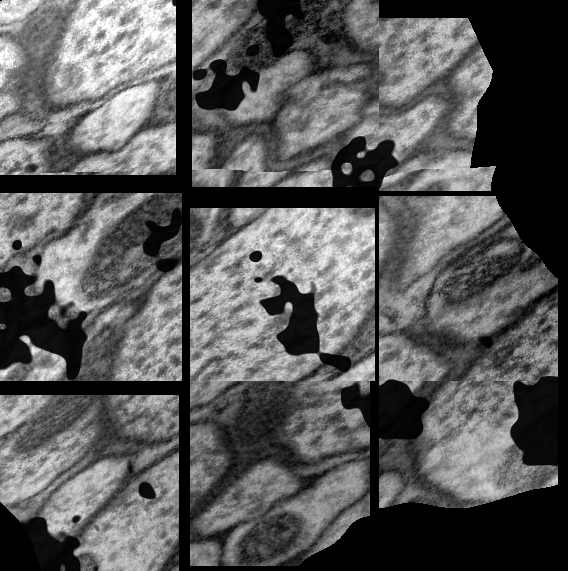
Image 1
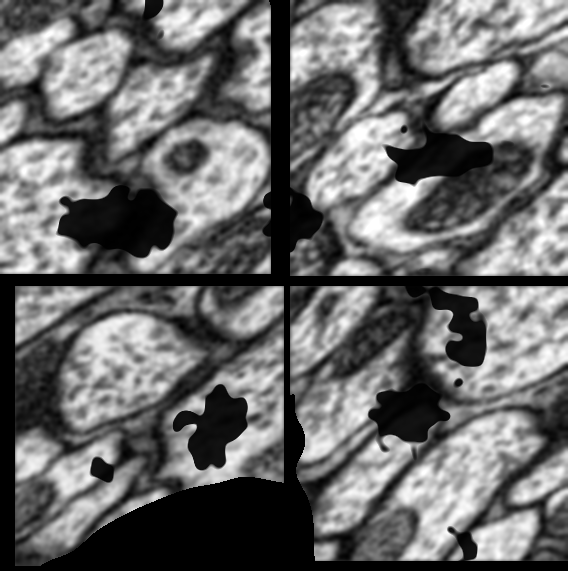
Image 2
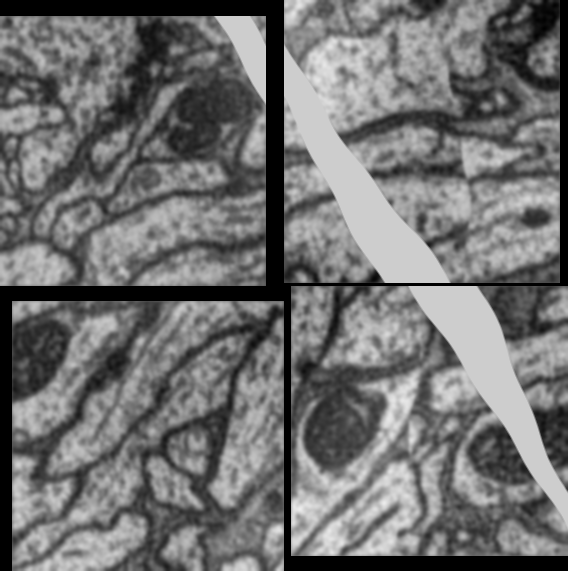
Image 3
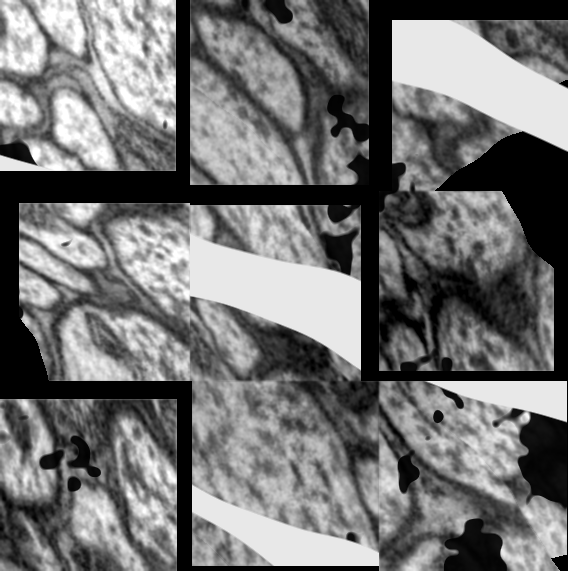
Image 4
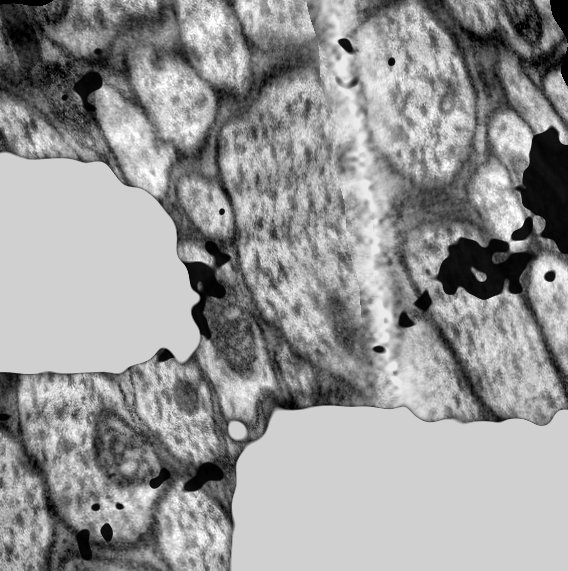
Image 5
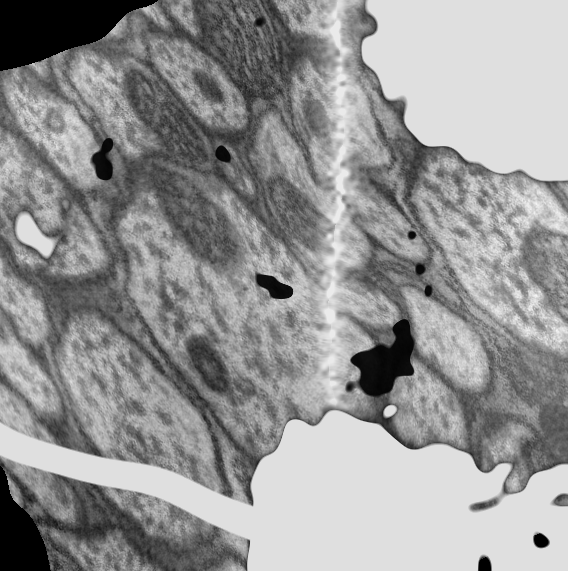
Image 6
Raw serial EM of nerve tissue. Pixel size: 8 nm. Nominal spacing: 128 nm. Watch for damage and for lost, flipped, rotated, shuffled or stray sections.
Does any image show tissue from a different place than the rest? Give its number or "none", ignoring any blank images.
3

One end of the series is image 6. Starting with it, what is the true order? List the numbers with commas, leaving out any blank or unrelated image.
6, 5, 4, 1, 2

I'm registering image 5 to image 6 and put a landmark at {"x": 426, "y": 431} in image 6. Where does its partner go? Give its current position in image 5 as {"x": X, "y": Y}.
{"x": 178, "y": 71}

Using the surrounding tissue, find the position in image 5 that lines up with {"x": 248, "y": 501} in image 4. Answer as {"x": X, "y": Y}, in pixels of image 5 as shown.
{"x": 319, "y": 243}

